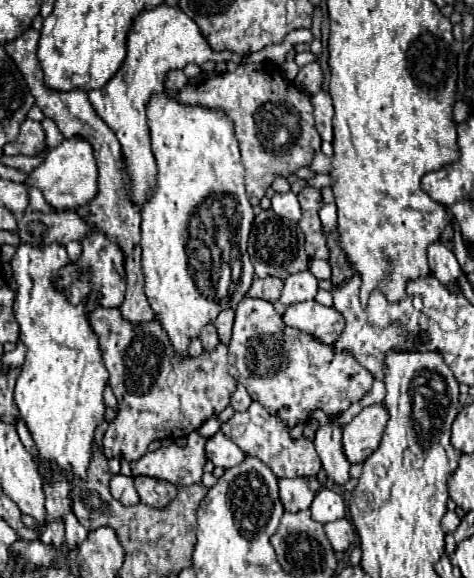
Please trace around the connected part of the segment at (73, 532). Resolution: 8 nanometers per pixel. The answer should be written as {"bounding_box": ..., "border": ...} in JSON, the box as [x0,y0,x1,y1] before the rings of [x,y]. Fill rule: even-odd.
{"bounding_box":[65,511,88,548],"border":[[[72,511],[65,515],[65,538],[70,548],[80,545],[88,535],[86,530],[77,520]]]}

